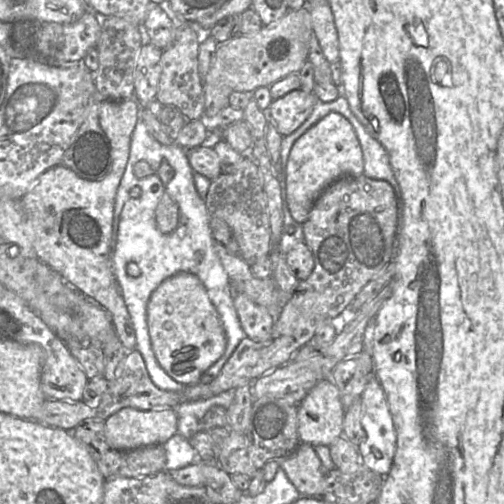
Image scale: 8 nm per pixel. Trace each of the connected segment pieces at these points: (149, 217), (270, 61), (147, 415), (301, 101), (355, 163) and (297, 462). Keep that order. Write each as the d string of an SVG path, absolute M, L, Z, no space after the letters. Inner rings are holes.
M138 118L131 136L129 158L114 202L113 269L135 330L135 349L141 353L152 382L162 390L174 392L182 391L185 386L171 378L158 363L152 349L147 325L149 299L164 280L179 272L189 272L196 275L206 288L225 330L227 338L225 352L204 372L199 380L200 384L212 382L219 375L241 340L247 337L234 307L230 280L213 246L213 235L209 225L210 215L206 208L205 199L199 196L195 188L193 174L187 150L176 142L162 145L150 134L144 121ZM139 161L146 161L152 169L152 174L144 178L137 178L134 174L134 165ZM162 161L167 161L174 170L174 176L167 185L162 183L158 174ZM134 186L141 188L141 194L138 198L131 198L129 195L129 191ZM165 192L177 203L179 208L178 226L171 234L167 235L159 231L155 217L156 208ZM129 262L138 265L139 276L132 277L127 273L126 267Z
M302 7L289 10L282 18L272 24L263 25L252 35L236 35L219 43L209 71L203 78L203 117L213 120L229 105L232 92L253 93L259 87L270 87L290 74L298 74L308 61L312 32L310 11Z
M122 408L105 420L108 445L118 451L130 451L152 445L163 445L177 434L175 409L138 410Z
M293 90L274 99L269 106L269 122L273 122L282 136L298 129L310 116L316 102L313 92Z
M331 112L306 131L293 145L286 166L286 195L292 218L303 224L321 193L341 177L363 175L360 142L351 123Z
M300 442L279 464L301 496L322 497L326 472L314 446Z

